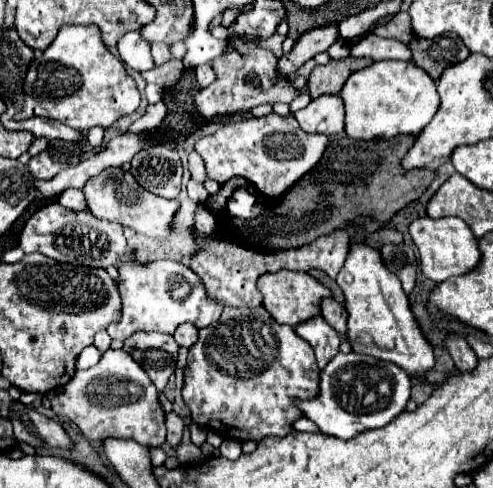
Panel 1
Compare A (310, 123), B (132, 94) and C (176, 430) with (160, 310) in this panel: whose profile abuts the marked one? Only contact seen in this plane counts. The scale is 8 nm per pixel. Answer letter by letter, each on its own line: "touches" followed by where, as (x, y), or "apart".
A: apart
B: apart
C: apart

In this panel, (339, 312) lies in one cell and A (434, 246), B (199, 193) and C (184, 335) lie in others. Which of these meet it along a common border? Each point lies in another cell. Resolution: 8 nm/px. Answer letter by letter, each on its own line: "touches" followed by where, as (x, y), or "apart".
A: apart
B: apart
C: apart

